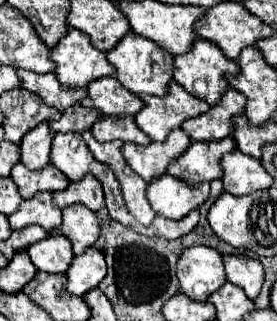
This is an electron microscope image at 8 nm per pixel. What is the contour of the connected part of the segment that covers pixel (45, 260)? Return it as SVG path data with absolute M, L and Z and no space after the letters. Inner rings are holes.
M47 236L47 240L33 244L27 252L33 266L49 274L65 274L73 260L71 242L65 236Z

